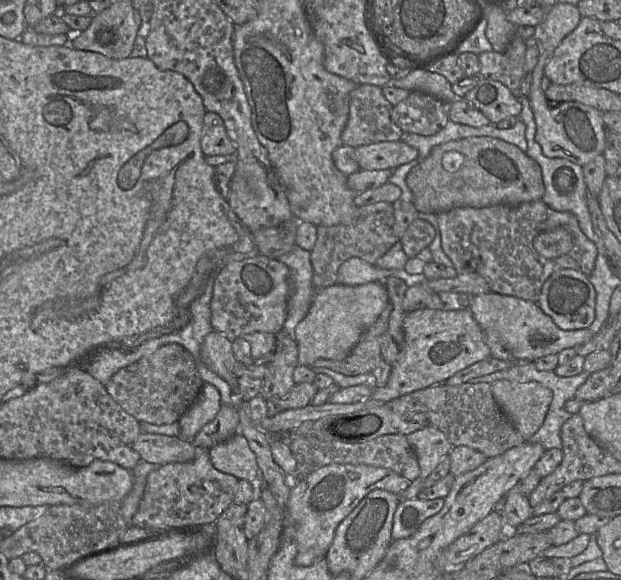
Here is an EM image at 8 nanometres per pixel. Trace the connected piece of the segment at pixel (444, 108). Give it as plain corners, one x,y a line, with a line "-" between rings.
412,91
391,110
390,118
402,132
431,136
448,122
450,104
430,94

